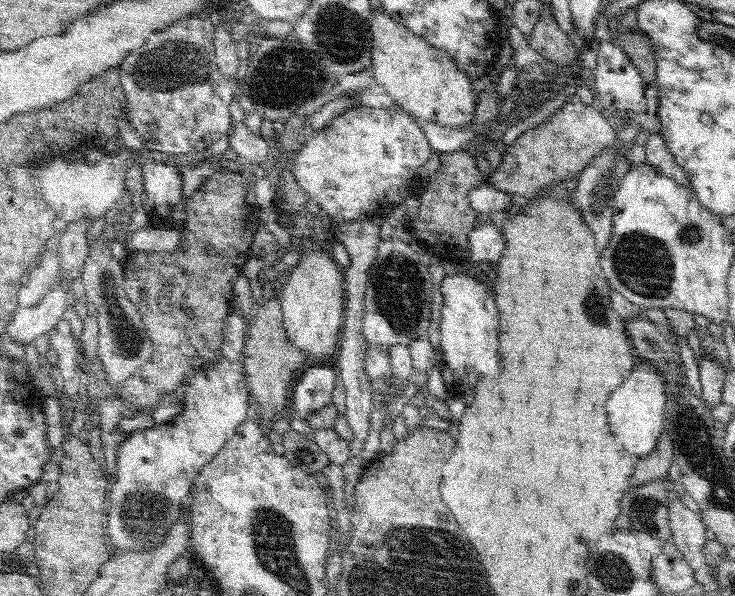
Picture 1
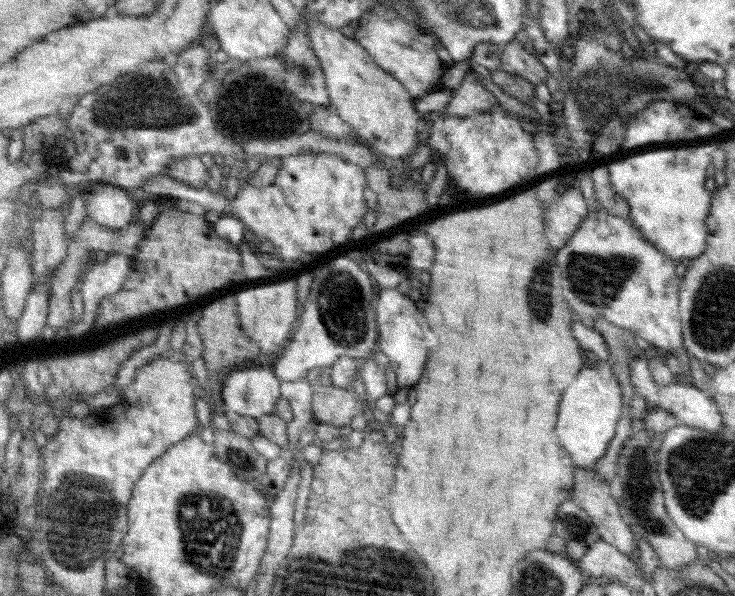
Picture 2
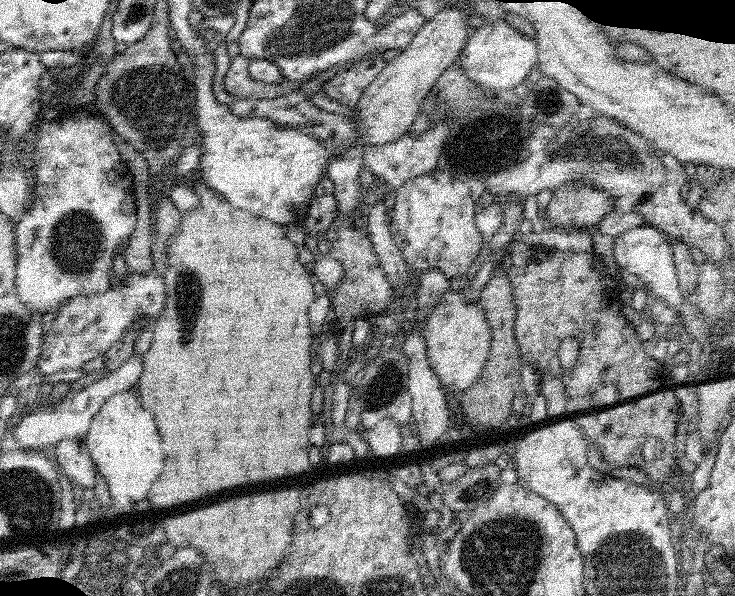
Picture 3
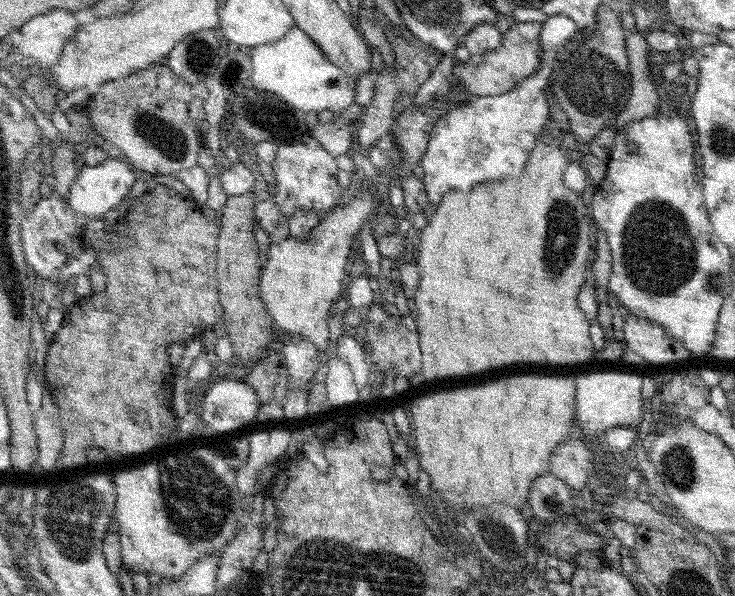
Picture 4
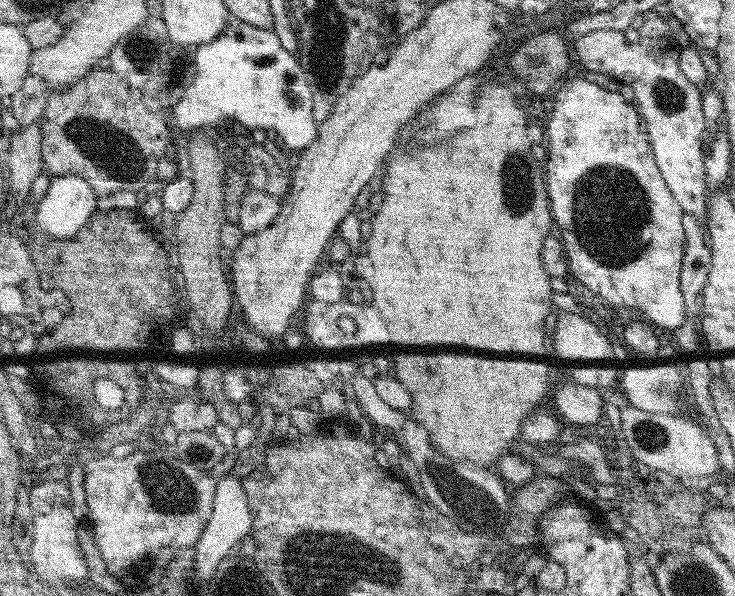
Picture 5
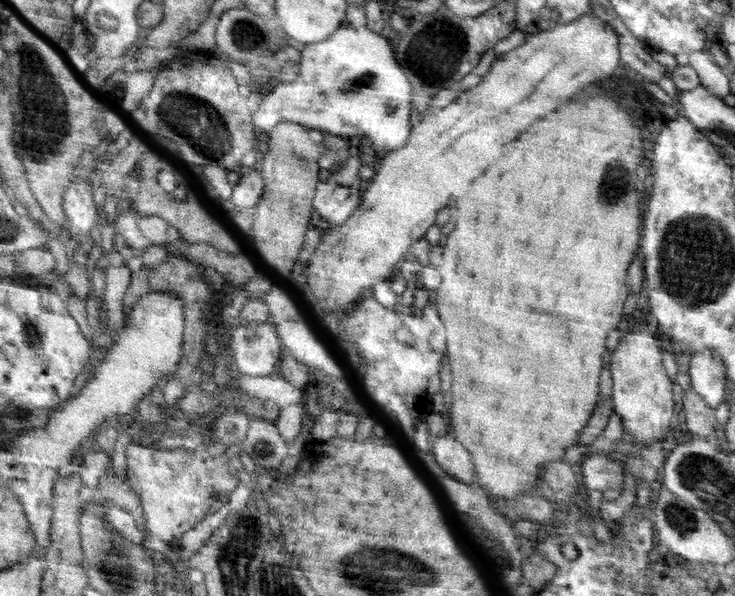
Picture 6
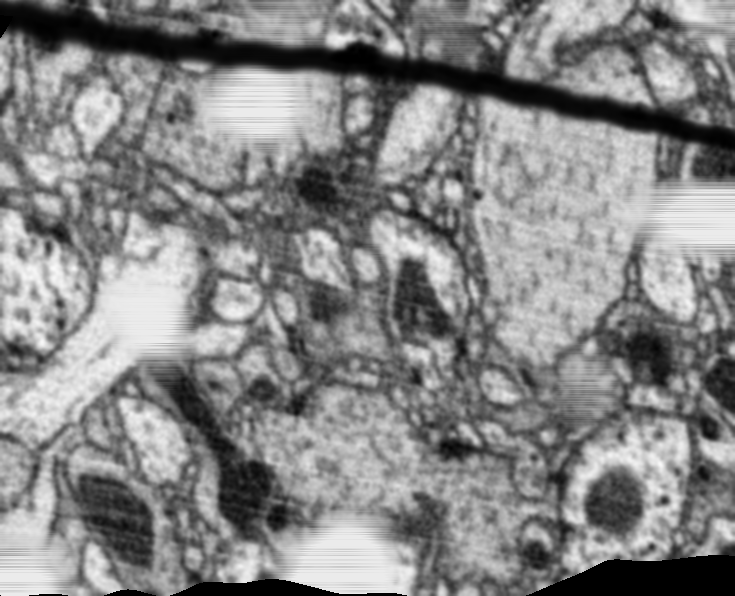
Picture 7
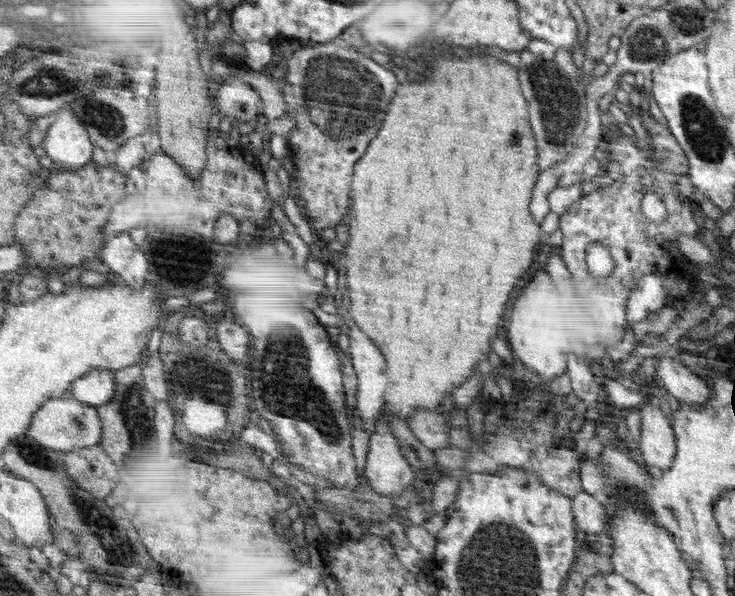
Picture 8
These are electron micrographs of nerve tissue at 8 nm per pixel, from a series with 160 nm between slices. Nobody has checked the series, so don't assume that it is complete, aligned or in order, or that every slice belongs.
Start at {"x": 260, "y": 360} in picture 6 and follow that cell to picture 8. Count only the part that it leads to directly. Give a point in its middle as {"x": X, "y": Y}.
{"x": 97, "y": 388}

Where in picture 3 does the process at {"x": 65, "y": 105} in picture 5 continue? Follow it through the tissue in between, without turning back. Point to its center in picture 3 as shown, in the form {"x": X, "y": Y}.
{"x": 579, "y": 205}

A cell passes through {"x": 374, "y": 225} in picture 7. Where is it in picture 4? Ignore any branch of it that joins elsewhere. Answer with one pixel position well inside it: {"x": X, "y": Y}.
{"x": 389, "y": 343}

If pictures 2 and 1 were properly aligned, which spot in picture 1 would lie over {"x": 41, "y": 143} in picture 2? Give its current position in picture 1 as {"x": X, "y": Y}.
{"x": 81, "y": 112}

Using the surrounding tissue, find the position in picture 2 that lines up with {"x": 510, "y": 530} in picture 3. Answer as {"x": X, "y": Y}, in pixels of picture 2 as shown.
{"x": 196, "y": 489}

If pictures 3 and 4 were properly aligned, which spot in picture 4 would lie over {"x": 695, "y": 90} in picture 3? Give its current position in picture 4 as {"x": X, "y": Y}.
{"x": 55, "y": 32}

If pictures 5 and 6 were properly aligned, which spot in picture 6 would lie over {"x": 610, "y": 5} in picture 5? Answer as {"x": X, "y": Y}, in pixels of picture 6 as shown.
{"x": 726, "y": 59}

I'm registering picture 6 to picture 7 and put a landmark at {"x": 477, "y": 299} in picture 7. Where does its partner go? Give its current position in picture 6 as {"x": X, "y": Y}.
{"x": 445, "y": 380}

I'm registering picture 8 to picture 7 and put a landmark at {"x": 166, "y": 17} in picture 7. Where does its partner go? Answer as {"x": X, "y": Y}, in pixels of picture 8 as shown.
{"x": 46, "y": 52}

